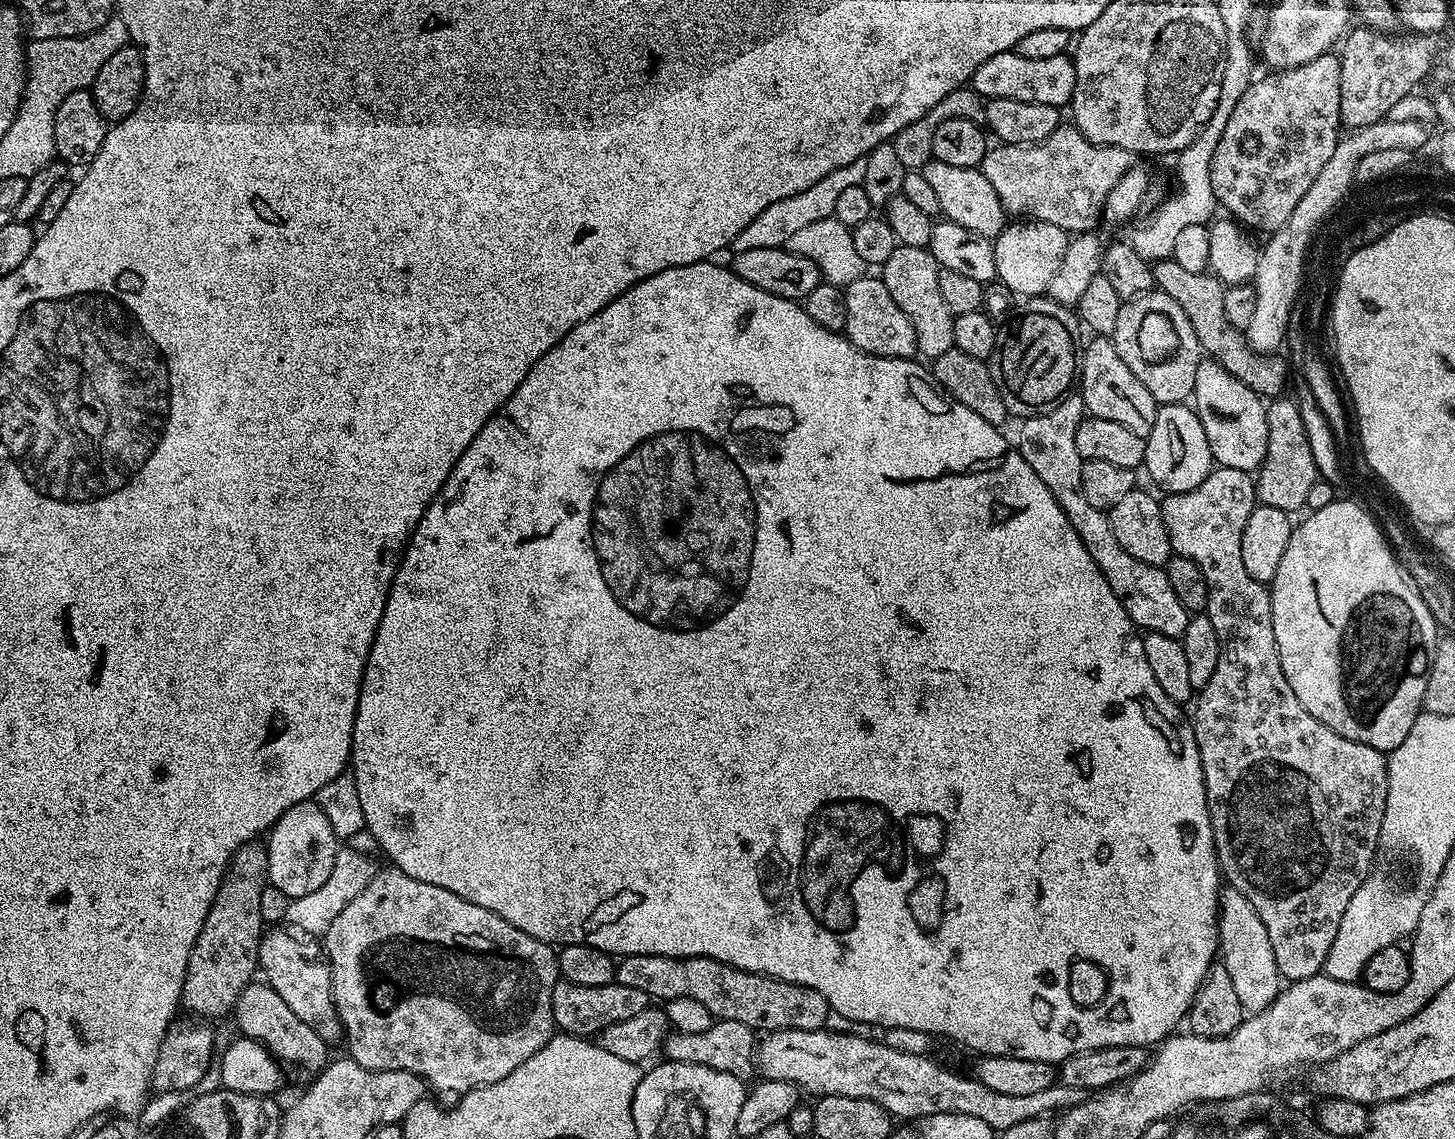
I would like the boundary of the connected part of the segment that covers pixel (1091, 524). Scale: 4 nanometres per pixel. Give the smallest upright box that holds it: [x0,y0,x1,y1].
[1019,394,1190,638]

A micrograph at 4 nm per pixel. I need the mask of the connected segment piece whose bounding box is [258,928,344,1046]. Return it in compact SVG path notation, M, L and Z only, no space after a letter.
M272 928L261 935L259 971L262 974L264 972L266 983L278 992L279 997L294 1010L302 1022L308 1023L310 1029L327 1045L335 1046L336 1043L341 1043L344 1027L340 1025L340 1017L336 1015L332 997L332 971L327 953L317 943L312 943L315 941L302 942L282 929Z

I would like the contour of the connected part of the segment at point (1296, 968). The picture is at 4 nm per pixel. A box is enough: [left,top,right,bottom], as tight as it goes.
[1160,467,1388,982]

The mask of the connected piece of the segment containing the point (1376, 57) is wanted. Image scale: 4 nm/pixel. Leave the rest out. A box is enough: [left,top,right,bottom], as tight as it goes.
[1338,26,1436,130]

